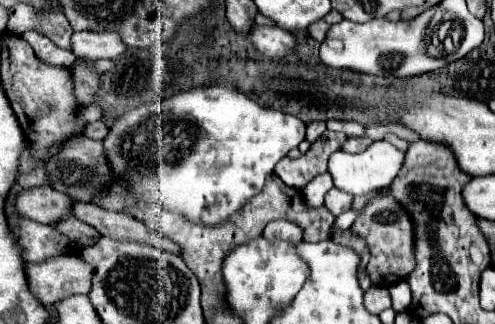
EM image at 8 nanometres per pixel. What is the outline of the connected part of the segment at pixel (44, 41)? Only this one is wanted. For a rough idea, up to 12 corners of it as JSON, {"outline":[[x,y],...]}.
{"outline":[[30,30],[22,38],[46,64],[74,64],[74,54],[58,48],[48,36]]}

